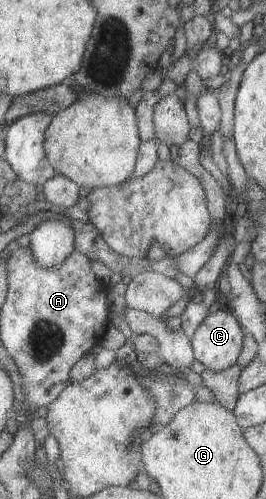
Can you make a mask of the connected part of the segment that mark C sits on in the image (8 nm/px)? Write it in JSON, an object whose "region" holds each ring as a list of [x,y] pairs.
{"region":[[[228,307],[208,314],[190,338],[195,359],[218,372],[231,367],[240,357],[244,334],[237,317]]]}

